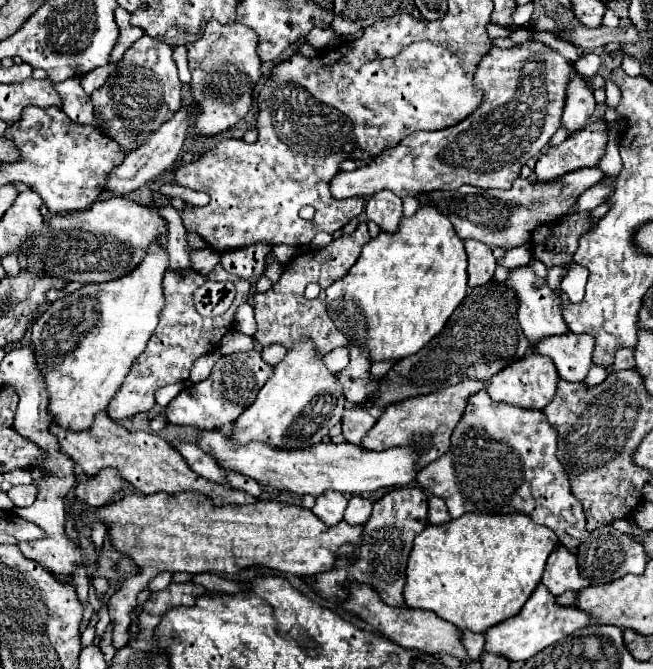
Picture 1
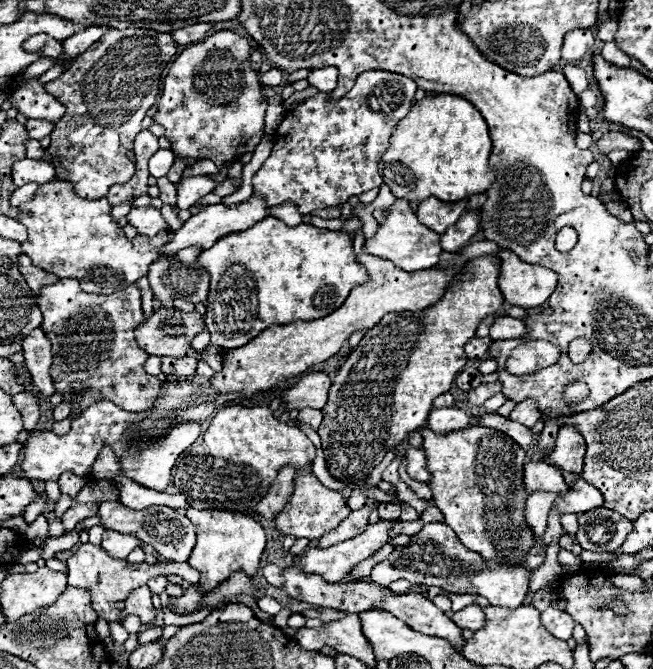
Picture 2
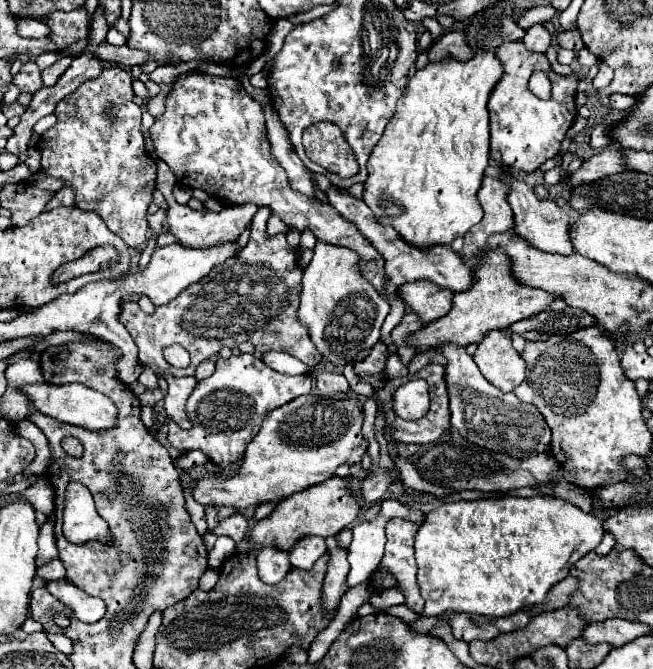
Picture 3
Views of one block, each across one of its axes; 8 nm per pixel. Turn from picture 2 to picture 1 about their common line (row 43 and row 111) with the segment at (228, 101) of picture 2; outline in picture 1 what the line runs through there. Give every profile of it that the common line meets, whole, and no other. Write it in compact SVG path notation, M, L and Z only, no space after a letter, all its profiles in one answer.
M208 22L200 40L188 44L188 64L192 72L192 94L196 102L194 134L220 134L232 128L250 110L252 90L260 78L260 58L256 54L258 34L240 22Z

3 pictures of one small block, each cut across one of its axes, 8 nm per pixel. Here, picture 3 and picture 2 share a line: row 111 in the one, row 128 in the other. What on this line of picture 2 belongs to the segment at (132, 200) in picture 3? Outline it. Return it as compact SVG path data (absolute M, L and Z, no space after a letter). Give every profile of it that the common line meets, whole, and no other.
M108 28L96 44L92 44L84 54L72 60L70 68L60 78L44 84L44 90L56 96L66 106L66 114L54 126L50 134L52 144L48 146L42 158L56 166L56 178L70 182L78 196L82 194L82 198L102 198L108 194L110 186L128 182L134 176L136 166L130 162L132 142L136 134L142 130L140 122L146 116L146 110L156 102L162 70L172 60L176 50L178 44L168 32L150 32L142 28L138 30Z

